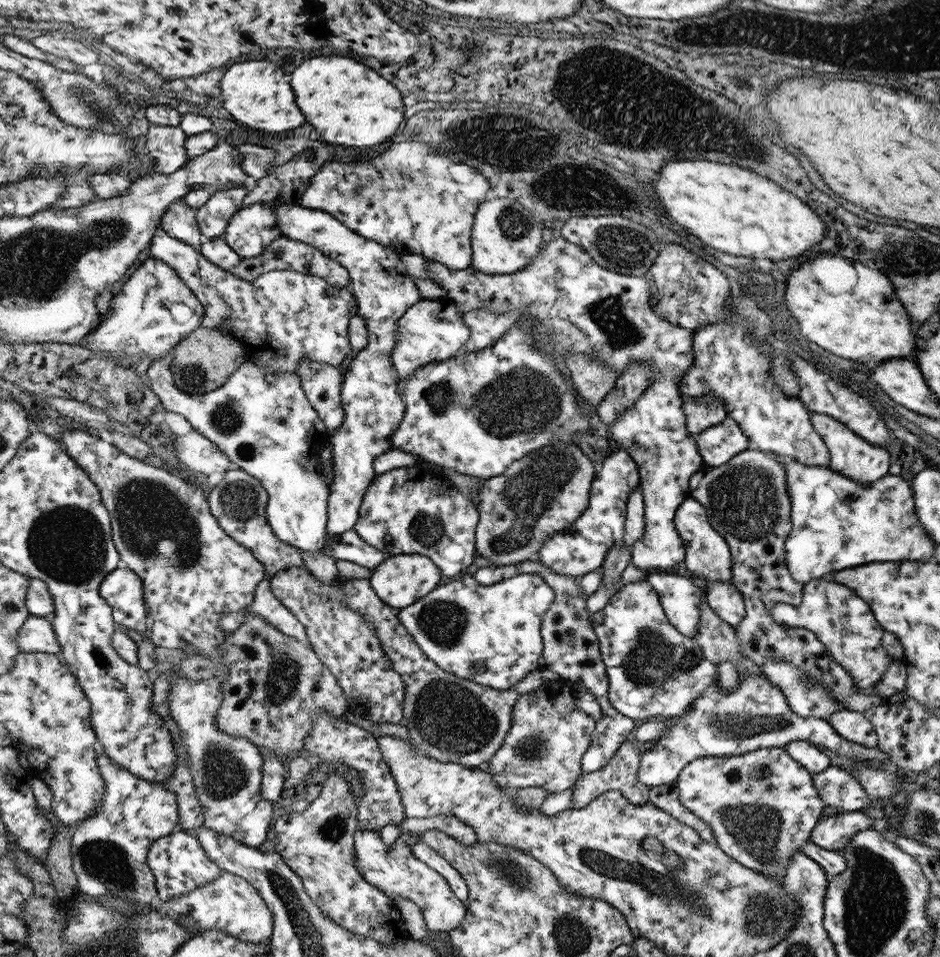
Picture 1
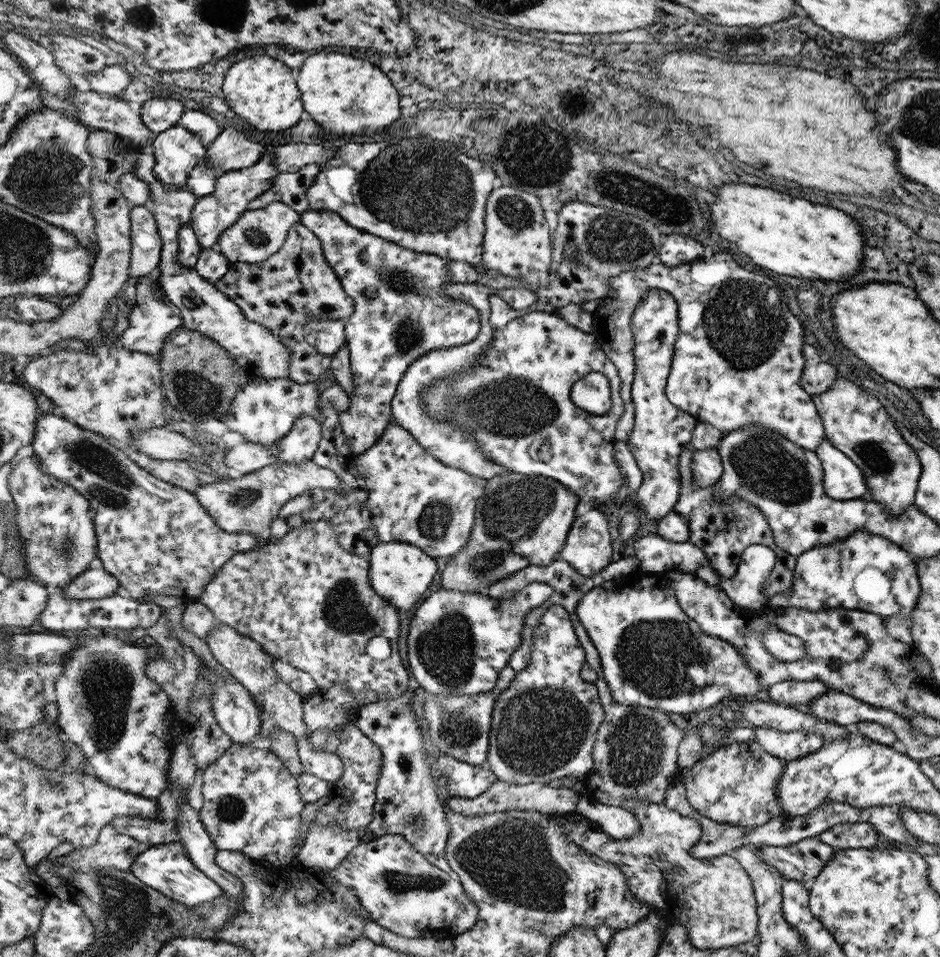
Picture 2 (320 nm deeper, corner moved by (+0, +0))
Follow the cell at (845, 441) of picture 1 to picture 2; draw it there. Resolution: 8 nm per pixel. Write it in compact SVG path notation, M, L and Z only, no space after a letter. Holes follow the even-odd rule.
M826 438L814 450L823 464L824 493L833 500L864 498L867 490L863 471L843 451L837 450Z

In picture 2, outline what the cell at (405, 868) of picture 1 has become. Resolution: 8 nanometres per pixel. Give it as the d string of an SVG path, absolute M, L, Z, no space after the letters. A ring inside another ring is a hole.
M385 835L356 846L348 852L335 868L323 869L326 875L334 878L341 886L349 887L368 912L369 920L405 938L444 938L456 937L472 928L478 920L479 910L468 898L463 884L449 873L433 866L407 840L399 835Z

